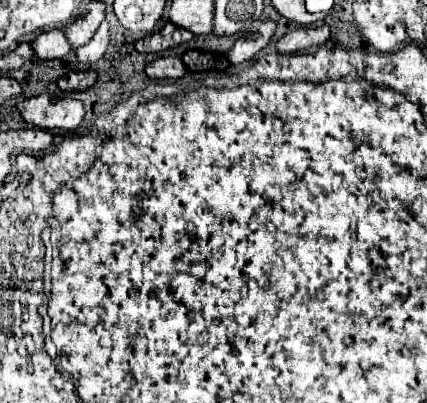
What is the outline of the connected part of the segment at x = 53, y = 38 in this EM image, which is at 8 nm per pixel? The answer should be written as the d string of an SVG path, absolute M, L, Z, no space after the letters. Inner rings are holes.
M54 29L54 31L48 31L48 33L42 33L38 35L34 41L32 41L32 49L34 53L40 57L40 59L60 59L64 57L66 53L70 53L70 43L68 39L62 35L60 29Z

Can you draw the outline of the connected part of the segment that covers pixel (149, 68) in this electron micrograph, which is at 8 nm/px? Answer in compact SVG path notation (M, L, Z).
M160 57L146 65L144 73L150 79L180 79L186 73L186 67L180 57Z

